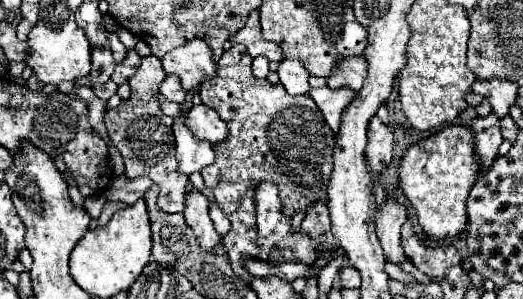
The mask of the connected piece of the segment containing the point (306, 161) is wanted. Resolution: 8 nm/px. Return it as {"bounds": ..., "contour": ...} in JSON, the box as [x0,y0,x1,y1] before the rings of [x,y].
{"bounds":[200,45,336,283],"contour":[[[232,45],[222,53],[218,77],[204,81],[200,97],[202,103],[212,107],[230,129],[228,139],[214,147],[214,163],[200,173],[206,187],[212,189],[216,205],[232,223],[230,233],[222,239],[228,249],[230,265],[244,277],[244,283],[250,283],[252,275],[244,269],[244,259],[256,257],[256,209],[252,209],[252,185],[256,185],[256,181],[276,183],[288,217],[298,209],[304,211],[312,201],[326,201],[336,141],[334,131],[328,129],[312,97],[292,97],[282,85],[272,85],[268,79],[256,79],[244,45]]]}

